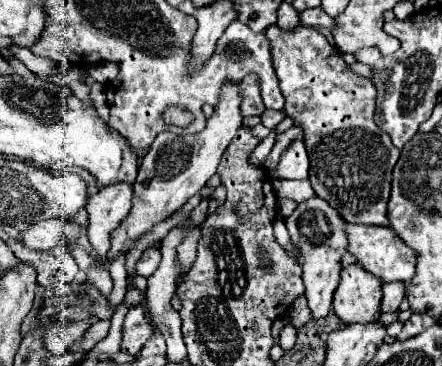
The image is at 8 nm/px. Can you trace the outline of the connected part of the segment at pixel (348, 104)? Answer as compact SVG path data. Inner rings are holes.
M272 26L268 28L266 36L272 42L274 70L280 80L280 90L286 98L284 112L294 120L294 126L300 126L304 130L304 144L310 158L308 178L316 196L326 200L350 224L390 226L386 206L390 198L392 168L400 156L400 150L396 150L390 136L374 124L374 84L346 70L346 62L340 56L332 54L334 46L330 46L328 40L314 28L300 26L294 32L280 32L278 26Z

